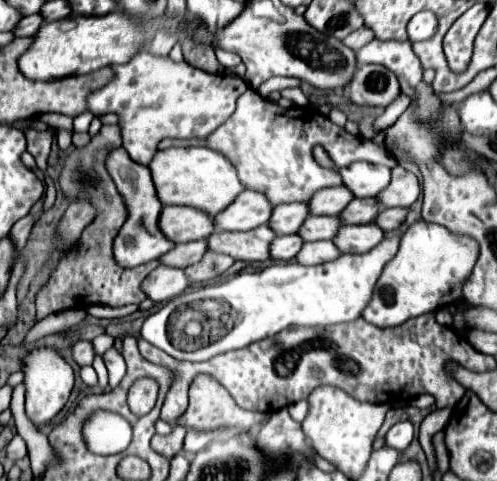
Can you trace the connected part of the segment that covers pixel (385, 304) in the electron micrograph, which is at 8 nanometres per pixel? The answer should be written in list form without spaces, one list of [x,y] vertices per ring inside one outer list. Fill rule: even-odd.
[[[425,220],[407,228],[401,238],[397,256],[383,268],[369,304],[363,310],[363,318],[379,328],[399,326],[409,318],[417,318],[427,312],[435,312],[449,304],[463,302],[463,284],[469,280],[471,270],[479,256],[479,244],[463,234],[455,234],[441,224]]]

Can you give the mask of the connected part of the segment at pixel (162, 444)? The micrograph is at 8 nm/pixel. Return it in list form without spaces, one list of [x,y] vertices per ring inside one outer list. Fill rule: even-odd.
[[[175,426],[169,436],[159,436],[159,434],[155,434],[153,440],[151,440],[151,448],[153,448],[155,452],[167,456],[167,458],[173,458],[177,452],[181,452],[185,434],[187,434],[187,430],[181,428],[181,426]]]

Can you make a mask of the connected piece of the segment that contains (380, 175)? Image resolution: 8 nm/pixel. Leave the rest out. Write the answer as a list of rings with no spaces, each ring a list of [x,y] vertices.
[[[353,162],[347,168],[341,168],[343,184],[351,190],[355,198],[375,198],[389,180],[391,170],[387,166],[377,166],[369,162]]]

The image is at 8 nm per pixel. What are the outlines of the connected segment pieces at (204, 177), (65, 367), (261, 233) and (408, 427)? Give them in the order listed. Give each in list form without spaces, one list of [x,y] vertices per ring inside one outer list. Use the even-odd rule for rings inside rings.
[[[207,148],[159,150],[149,162],[149,170],[153,176],[157,198],[161,200],[163,206],[167,204],[191,206],[209,216],[215,216],[217,212],[225,210],[225,206],[229,206],[235,200],[235,196],[239,196],[239,192],[245,190],[237,180],[233,164],[229,164],[225,156],[219,156],[219,152]]]
[[[35,348],[23,358],[23,384],[25,384],[25,410],[33,424],[47,424],[67,402],[75,384],[73,366],[55,348]]]
[[[257,226],[247,232],[213,232],[207,238],[209,250],[229,254],[235,260],[267,260],[269,244],[273,242],[275,232],[269,226]]]
[[[399,422],[385,434],[385,446],[393,446],[395,450],[403,452],[413,440],[413,424],[411,422]]]

